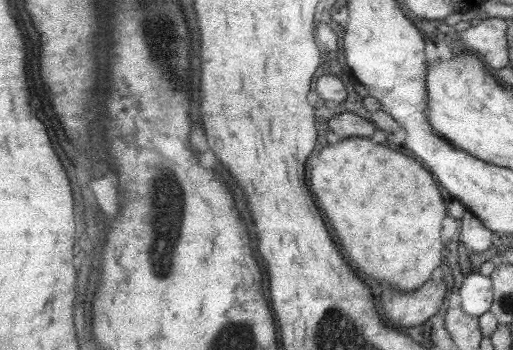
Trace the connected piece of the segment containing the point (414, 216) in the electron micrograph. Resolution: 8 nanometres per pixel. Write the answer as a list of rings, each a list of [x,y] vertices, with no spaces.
[[[354,136],[340,139],[340,143],[336,143],[336,145],[330,144],[318,153],[318,163],[312,167],[312,173],[310,173],[310,187],[312,187],[313,196],[318,201],[320,211],[326,215],[326,221],[328,221],[334,237],[338,239],[340,247],[344,249],[348,261],[358,271],[362,271],[362,273],[366,273],[370,277],[376,277],[380,281],[388,281],[394,287],[398,287],[400,291],[414,291],[422,287],[423,283],[430,280],[430,276],[436,267],[445,263],[445,259],[440,255],[442,253],[442,247],[444,247],[442,237],[440,237],[440,231],[442,231],[442,219],[446,217],[446,203],[442,199],[442,193],[440,193],[438,183],[434,181],[434,177],[422,165],[418,165],[418,161],[414,161],[412,157],[406,157],[406,155],[402,155],[398,151],[392,151],[390,147],[386,147],[382,143],[377,143],[372,138]]]

